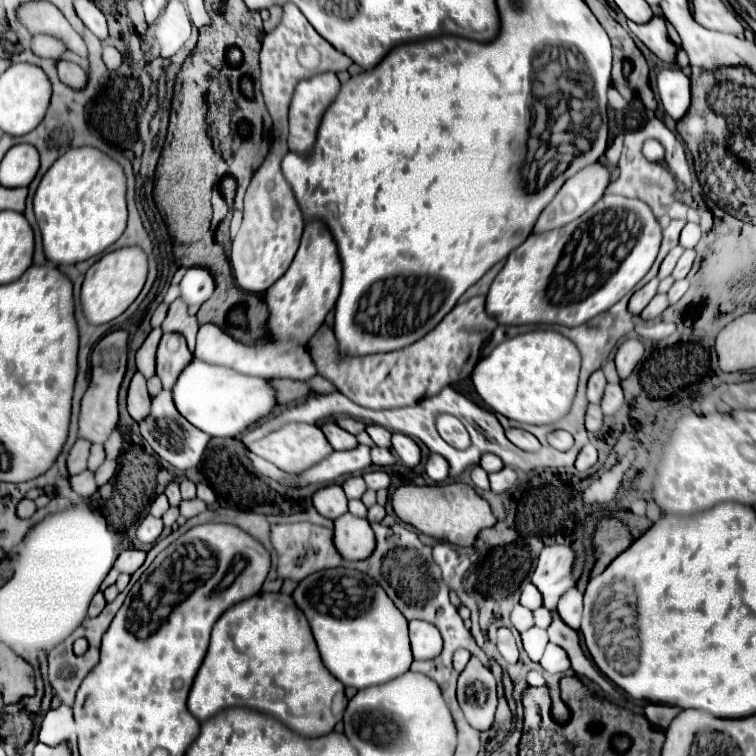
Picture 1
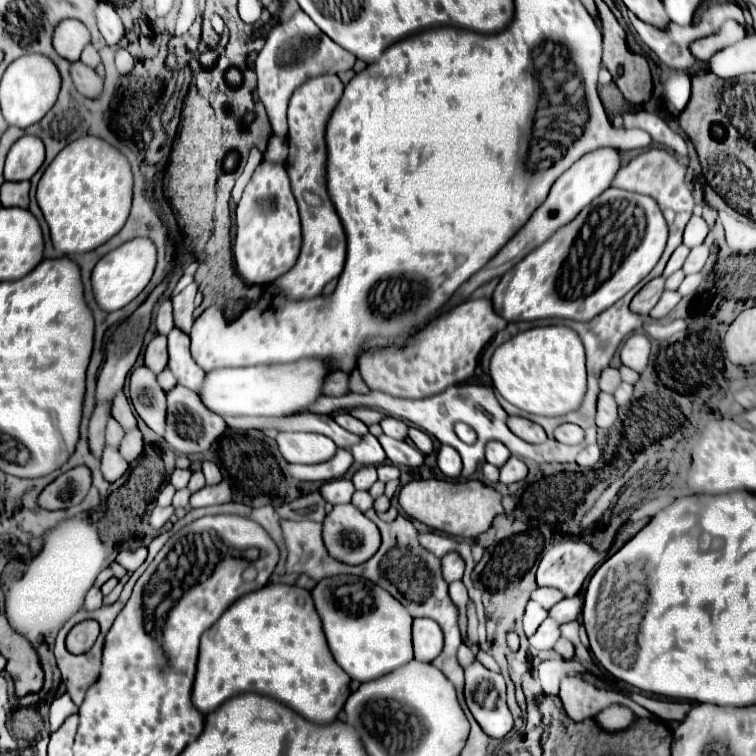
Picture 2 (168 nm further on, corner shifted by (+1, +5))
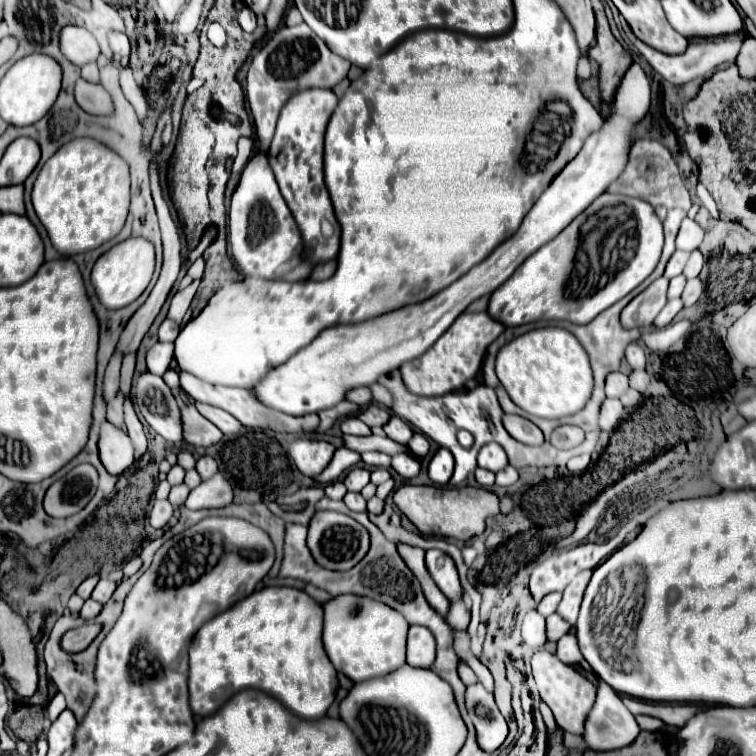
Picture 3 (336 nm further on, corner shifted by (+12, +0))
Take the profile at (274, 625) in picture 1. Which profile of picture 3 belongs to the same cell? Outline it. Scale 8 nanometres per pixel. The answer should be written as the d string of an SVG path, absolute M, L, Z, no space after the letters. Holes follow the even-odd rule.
M264 587L250 597L218 613L200 627L190 645L190 707L196 715L216 713L232 695L244 687L254 687L274 695L302 719L320 719L336 697L336 669L322 645L324 609L306 591L294 587Z

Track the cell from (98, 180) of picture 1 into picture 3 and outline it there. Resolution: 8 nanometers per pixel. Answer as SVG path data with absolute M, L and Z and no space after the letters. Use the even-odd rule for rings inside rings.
M90 137L72 139L40 169L32 203L58 253L72 257L96 249L116 237L126 223L130 207L128 163Z

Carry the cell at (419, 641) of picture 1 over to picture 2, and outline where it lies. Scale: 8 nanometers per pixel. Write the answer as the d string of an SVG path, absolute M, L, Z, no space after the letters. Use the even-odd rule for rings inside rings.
M431 618L413 620L413 648L415 660L431 662L443 650L443 632L439 624Z

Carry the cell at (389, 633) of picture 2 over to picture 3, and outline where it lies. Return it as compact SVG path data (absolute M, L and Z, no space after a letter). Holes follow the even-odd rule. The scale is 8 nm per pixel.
M340 595L324 605L324 649L336 667L354 683L382 677L406 663L408 621L392 607L358 595Z

